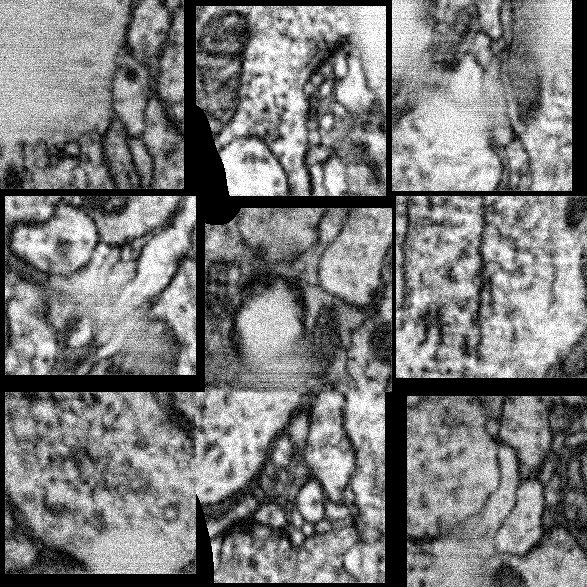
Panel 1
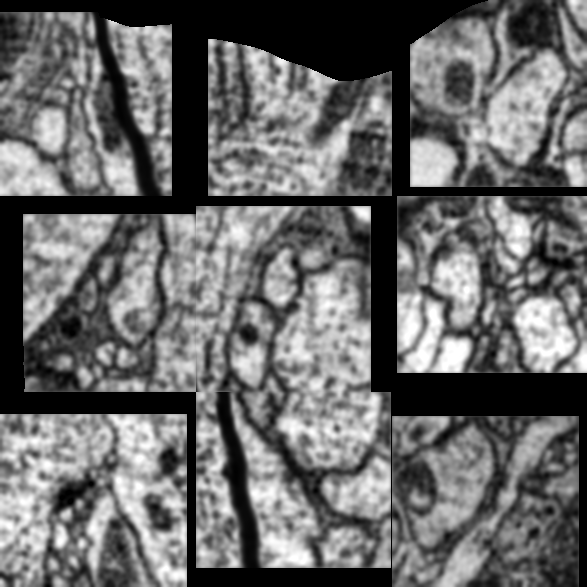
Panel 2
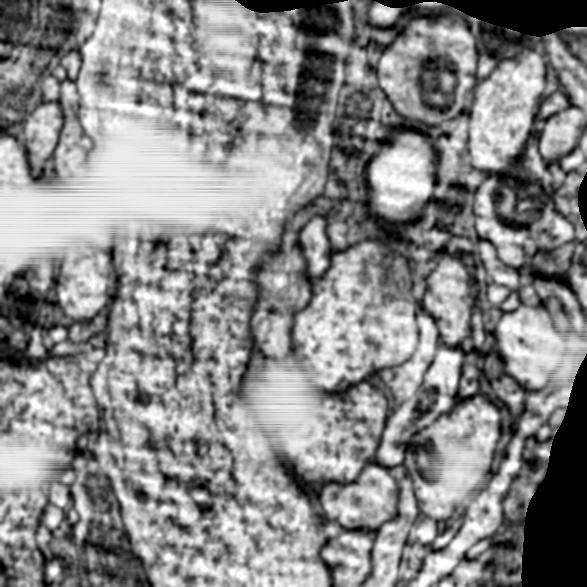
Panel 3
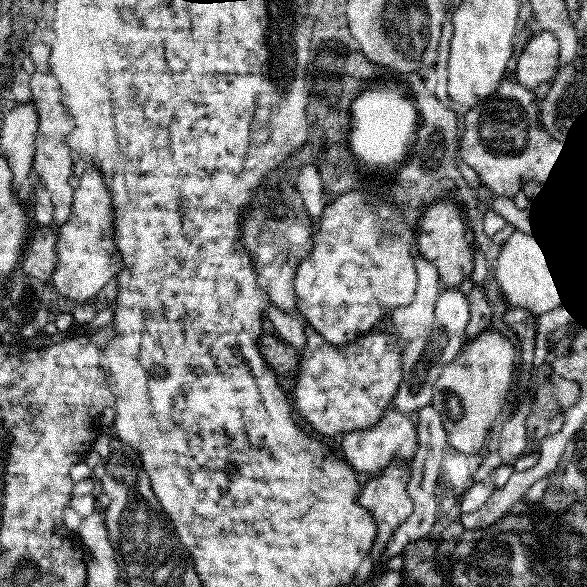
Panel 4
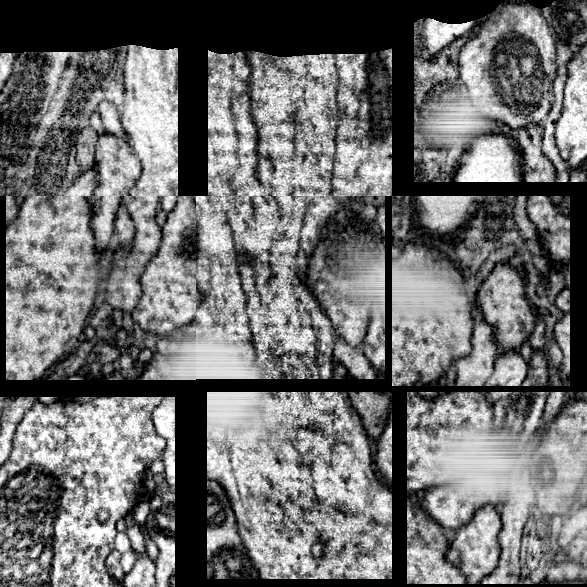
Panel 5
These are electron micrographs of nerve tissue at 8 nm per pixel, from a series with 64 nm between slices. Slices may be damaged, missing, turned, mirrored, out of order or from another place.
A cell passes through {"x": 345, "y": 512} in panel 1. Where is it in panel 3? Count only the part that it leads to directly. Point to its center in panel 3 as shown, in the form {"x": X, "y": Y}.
{"x": 78, "y": 333}

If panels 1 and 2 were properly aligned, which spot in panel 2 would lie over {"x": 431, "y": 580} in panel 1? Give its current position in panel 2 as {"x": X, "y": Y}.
{"x": 343, "y": 415}

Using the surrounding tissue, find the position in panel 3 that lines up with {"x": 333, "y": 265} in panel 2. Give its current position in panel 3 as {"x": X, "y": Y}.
{"x": 359, "y": 242}

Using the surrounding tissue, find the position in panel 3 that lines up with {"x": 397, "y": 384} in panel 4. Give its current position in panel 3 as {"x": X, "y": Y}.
{"x": 378, "y": 442}

